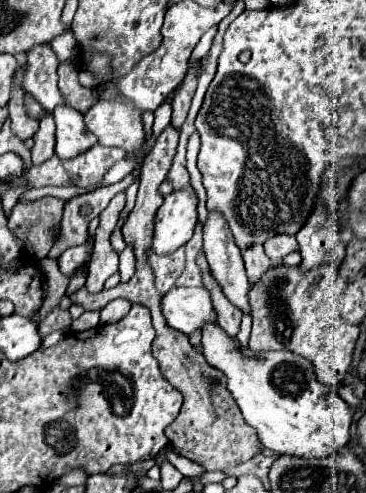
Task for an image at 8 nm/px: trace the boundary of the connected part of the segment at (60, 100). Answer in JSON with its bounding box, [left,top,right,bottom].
[21,45,65,113]

